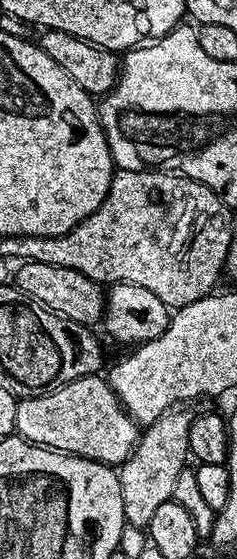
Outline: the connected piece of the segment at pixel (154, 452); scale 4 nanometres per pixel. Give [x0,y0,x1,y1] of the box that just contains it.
[118,415,190,527]

